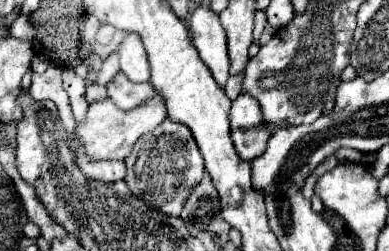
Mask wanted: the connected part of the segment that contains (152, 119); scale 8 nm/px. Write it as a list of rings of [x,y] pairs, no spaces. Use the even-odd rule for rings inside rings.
[[[161,96],[137,106],[135,110],[129,110],[129,112],[123,112],[119,110],[109,98],[103,100],[103,102],[95,102],[95,104],[89,104],[89,112],[87,112],[87,122],[85,124],[79,124],[77,126],[77,134],[81,138],[81,142],[85,144],[87,152],[95,158],[101,158],[101,160],[123,160],[131,150],[133,150],[133,144],[147,132],[151,132],[153,128],[157,128],[167,116],[167,110],[165,110],[165,102]]]

